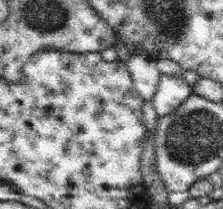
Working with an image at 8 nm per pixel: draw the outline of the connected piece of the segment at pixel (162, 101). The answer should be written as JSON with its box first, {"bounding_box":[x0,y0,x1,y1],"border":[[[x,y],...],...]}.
{"bounding_box":[155,75,195,117],"border":[[[162,75],[162,82],[155,96],[155,107],[161,117],[176,112],[195,94],[195,88],[183,76]]]}

